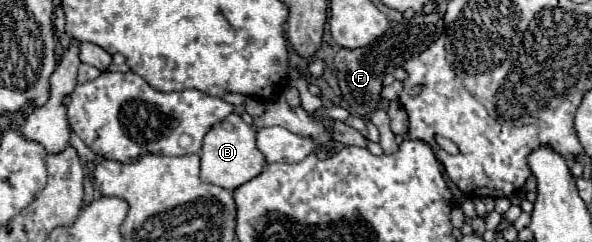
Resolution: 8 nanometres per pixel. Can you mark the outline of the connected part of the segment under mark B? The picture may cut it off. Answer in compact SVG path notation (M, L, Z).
M230 113L230 117L222 119L218 125L212 125L206 133L200 153L200 179L204 183L220 185L228 191L234 191L238 185L262 173L264 165L266 159L256 147L256 131L238 113Z

